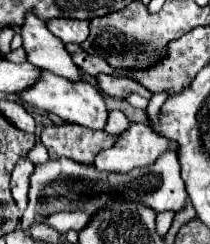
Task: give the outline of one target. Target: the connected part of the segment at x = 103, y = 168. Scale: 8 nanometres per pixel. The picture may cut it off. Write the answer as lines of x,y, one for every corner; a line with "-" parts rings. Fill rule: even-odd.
130,122
130,128
118,136
116,146
96,156
94,166
100,172
130,172
134,168
150,166
170,148
176,150
176,142
156,134
150,124

